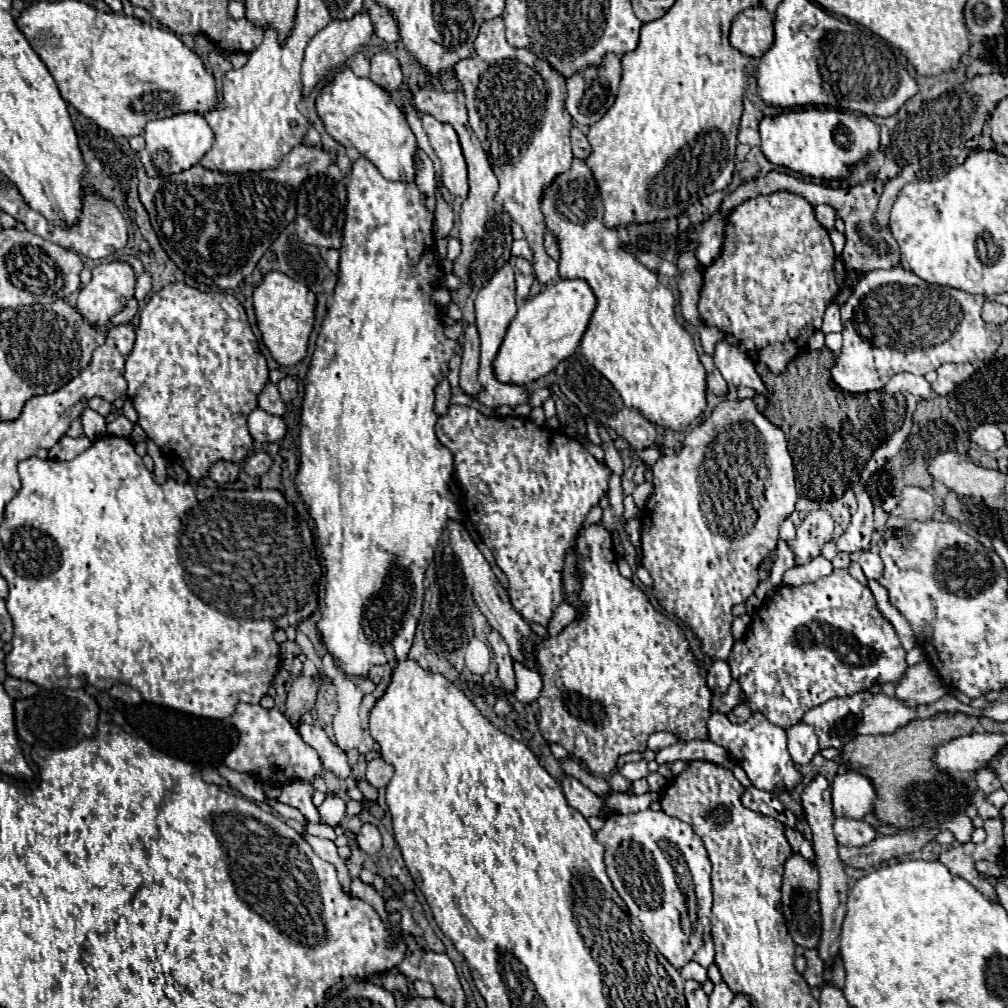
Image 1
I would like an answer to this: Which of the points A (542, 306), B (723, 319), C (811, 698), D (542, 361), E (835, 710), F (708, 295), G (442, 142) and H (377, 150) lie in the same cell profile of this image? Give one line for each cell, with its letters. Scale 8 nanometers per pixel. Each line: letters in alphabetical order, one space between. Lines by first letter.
A D
B F
C
E
G
H

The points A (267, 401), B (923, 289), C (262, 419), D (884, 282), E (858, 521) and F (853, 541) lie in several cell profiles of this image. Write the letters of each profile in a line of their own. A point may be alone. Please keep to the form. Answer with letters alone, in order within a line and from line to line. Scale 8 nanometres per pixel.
A
B D
C
E F

